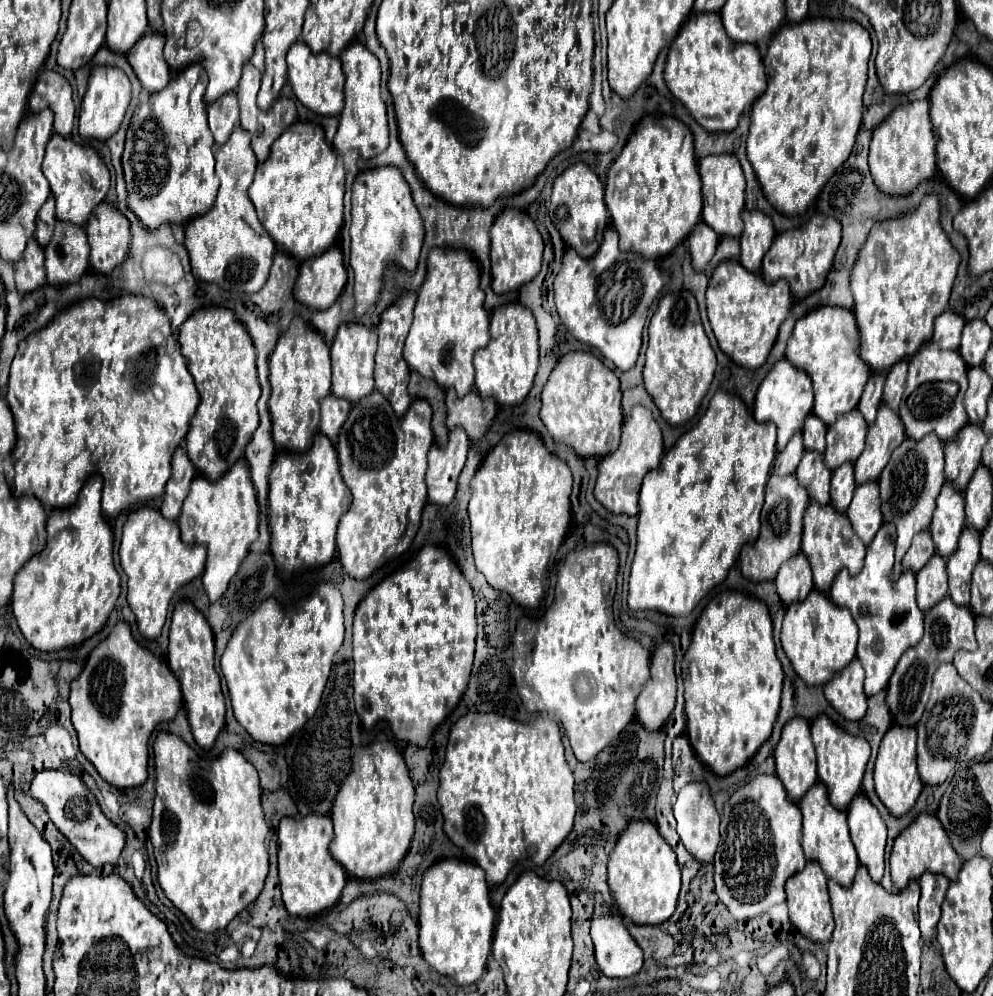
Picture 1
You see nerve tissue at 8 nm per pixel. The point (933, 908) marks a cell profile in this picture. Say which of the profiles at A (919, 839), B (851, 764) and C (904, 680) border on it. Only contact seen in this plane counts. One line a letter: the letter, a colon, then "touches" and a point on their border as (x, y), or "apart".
A: touches (935, 873)
B: apart
C: apart

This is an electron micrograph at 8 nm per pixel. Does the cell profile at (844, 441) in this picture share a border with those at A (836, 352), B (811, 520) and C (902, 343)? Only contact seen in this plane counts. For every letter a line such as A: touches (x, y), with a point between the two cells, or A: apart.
A: touches (841, 415)
B: apart
C: apart

